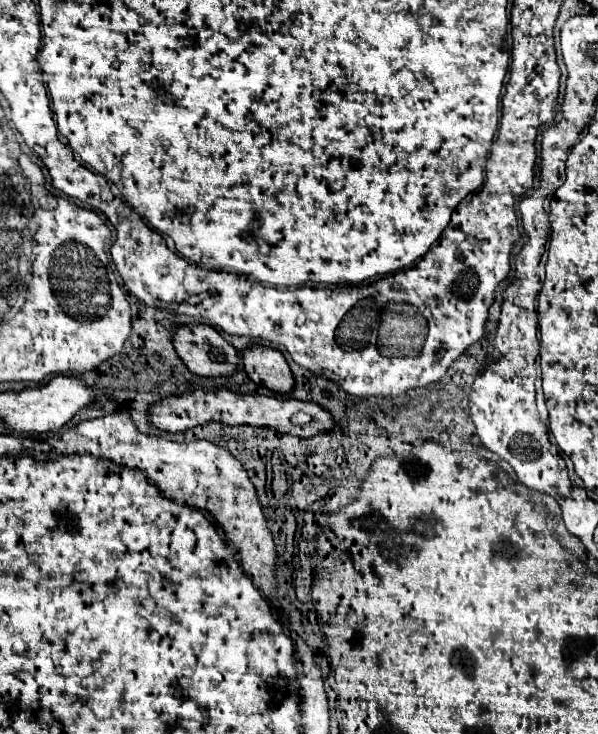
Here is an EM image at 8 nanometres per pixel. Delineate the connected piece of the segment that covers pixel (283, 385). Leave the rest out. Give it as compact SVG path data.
M249 347L243 351L243 365L247 375L257 383L277 393L291 393L295 387L293 373L281 355L271 347Z

